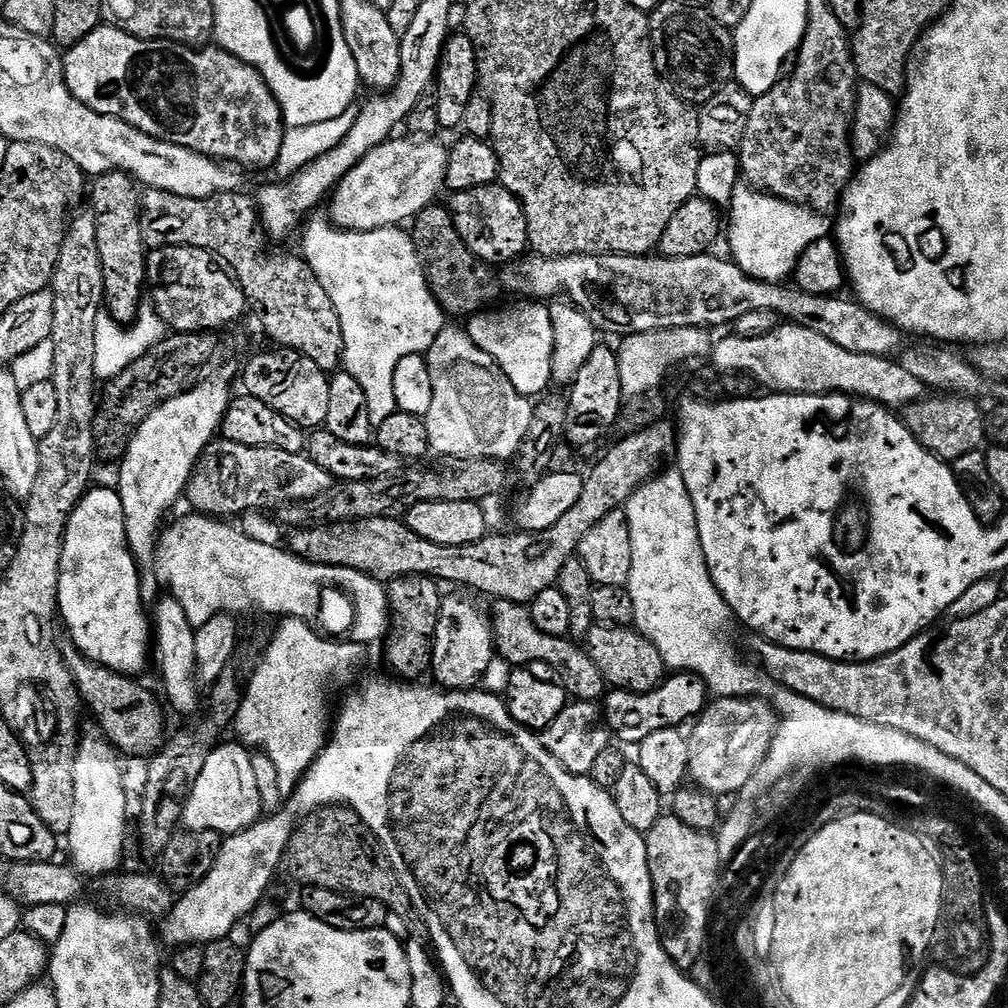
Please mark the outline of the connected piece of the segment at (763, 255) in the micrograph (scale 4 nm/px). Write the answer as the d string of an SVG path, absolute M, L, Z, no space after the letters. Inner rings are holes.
M737 183L732 203L726 214L726 240L732 247L731 259L750 278L760 280L763 284L780 284L793 275L796 264L802 258L805 250L816 243L817 240L825 239L830 232L830 224L827 224L825 217L818 212L811 212L800 204L788 204L779 200L776 196L770 196L767 192L757 192L755 188L747 183Z

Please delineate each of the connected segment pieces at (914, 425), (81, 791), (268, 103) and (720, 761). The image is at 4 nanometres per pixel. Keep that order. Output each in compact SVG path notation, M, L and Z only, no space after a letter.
M932 394L917 404L911 404L902 409L902 419L906 430L914 434L914 438L928 452L933 452L937 458L945 462L951 462L962 458L962 454L979 452L986 444L986 412L980 409L975 399L966 396L954 396L951 394Z
M81 735L74 762L74 818L66 837L72 851L70 864L81 877L104 876L120 864L124 856L124 839L128 836L128 792L124 789L124 772L120 769L121 757L103 735Z
M101 26L95 28L86 38L82 38L82 42L78 42L73 48L67 49L63 53L64 81L70 90L70 94L74 94L74 98L78 98L78 102L82 102L87 108L94 110L98 114L106 114L107 116L118 118L122 122L142 130L142 134L146 134L150 138L165 140L168 143L173 143L174 146L185 147L186 150L197 152L198 155L208 156L212 160L240 165L244 170L249 170L249 168L271 169L275 165L279 157L279 150L282 147L286 127L283 114L280 112L280 104L277 103L271 90L268 88L268 84L260 77L257 69L240 61L232 52L227 52L225 48L219 46L211 46L212 48L200 46L195 48L187 44L175 44L169 40L143 40L122 31L118 26L111 27Z
M716 698L705 707L702 715L695 721L696 729L690 732L690 780L701 792L707 792L717 798L739 794L752 782L753 776L762 766L762 762L772 749L772 740L776 737L778 717L775 707L766 704L762 698Z

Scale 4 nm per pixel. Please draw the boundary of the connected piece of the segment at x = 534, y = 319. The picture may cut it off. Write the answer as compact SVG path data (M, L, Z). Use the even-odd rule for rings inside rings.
M520 302L513 308L504 308L501 312L497 310L485 310L476 313L467 321L466 331L469 338L490 358L494 358L496 365L506 374L506 378L518 390L521 395L527 398L540 398L549 391L552 384L552 359L554 358L554 326L550 318L550 307L544 302Z

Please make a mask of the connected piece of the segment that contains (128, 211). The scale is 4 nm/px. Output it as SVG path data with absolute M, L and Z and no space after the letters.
M107 172L90 184L94 226L98 226L98 258L102 258L102 282L106 311L123 326L131 325L139 314L148 283L148 252L140 221L141 189L124 172Z

